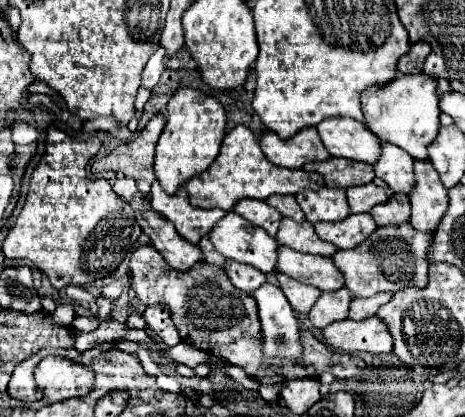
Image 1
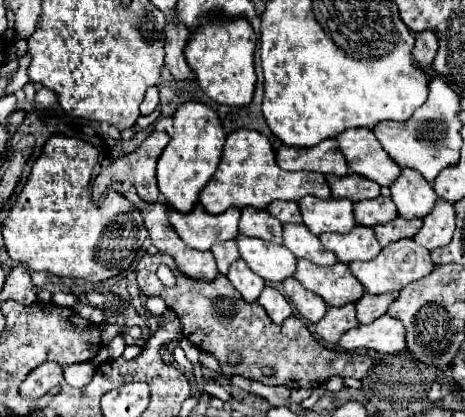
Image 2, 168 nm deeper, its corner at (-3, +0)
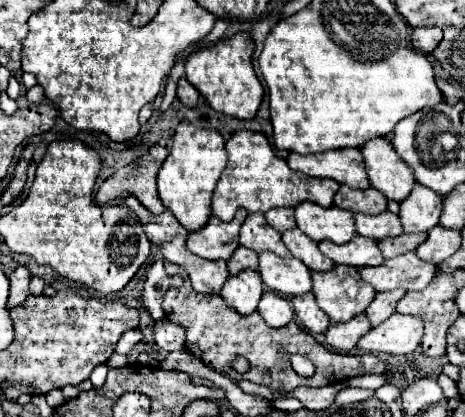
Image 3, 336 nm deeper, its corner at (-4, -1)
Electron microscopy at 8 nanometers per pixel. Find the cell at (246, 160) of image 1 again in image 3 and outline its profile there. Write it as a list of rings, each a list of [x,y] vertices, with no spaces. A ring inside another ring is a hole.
[[[252,130],[234,132],[232,138],[226,142],[226,150],[228,150],[228,164],[212,196],[212,212],[224,222],[230,222],[238,208],[246,208],[248,214],[254,212],[264,214],[278,206],[294,208],[300,202],[314,202],[314,204],[322,204],[322,208],[328,208],[332,206],[332,198],[340,188],[336,180],[310,178],[304,176],[302,172],[292,172],[286,160],[276,156],[268,138],[260,132],[252,132]]]

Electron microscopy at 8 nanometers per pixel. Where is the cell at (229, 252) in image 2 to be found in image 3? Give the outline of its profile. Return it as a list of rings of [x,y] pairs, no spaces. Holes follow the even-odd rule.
[[[238,248],[232,256],[232,260],[228,262],[228,270],[230,274],[238,274],[242,270],[256,270],[258,272],[258,254],[254,252],[248,252],[248,248]]]

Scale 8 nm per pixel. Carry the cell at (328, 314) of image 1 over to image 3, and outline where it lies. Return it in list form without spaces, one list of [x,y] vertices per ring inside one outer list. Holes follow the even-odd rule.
[[[360,314],[360,316],[352,318],[352,320],[348,320],[348,322],[330,324],[330,328],[326,330],[326,342],[334,350],[350,352],[352,348],[356,348],[360,336],[368,334],[370,328],[372,328],[372,324],[366,318],[366,314]]]

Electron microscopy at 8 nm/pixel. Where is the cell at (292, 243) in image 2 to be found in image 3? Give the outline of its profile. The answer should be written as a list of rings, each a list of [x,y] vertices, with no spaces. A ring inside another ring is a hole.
[[[298,228],[294,230],[286,230],[282,234],[282,240],[286,244],[286,248],[290,250],[292,256],[296,256],[298,260],[302,260],[310,270],[314,272],[326,272],[332,270],[334,264],[332,260],[328,260],[320,250],[318,244],[314,240],[310,240],[304,232],[300,232]]]

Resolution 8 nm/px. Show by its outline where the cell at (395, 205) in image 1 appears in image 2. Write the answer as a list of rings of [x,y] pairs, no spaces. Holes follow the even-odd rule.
[[[399,215],[399,217],[395,217],[391,223],[383,223],[383,225],[379,225],[379,227],[373,227],[373,231],[375,231],[375,235],[377,235],[381,247],[385,247],[387,243],[397,241],[397,239],[401,239],[401,237],[413,237],[415,231],[417,231],[421,225],[423,225],[421,219],[411,219],[411,221],[407,221],[407,219],[403,219],[403,217]]]

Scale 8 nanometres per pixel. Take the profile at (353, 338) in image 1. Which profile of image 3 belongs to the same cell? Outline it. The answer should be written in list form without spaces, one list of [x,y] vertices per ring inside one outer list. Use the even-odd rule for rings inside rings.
[[[392,314],[388,320],[384,320],[380,326],[372,328],[366,336],[360,338],[358,348],[366,352],[386,352],[386,354],[410,354],[420,346],[420,338],[424,336],[424,322],[418,316],[408,314]]]

